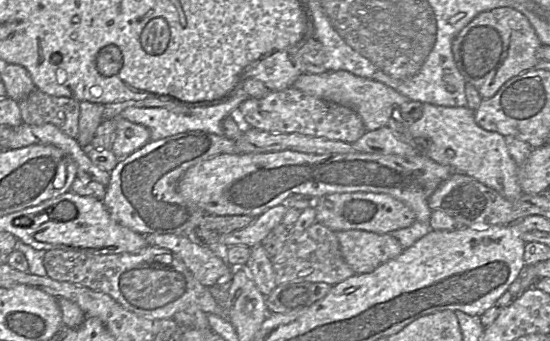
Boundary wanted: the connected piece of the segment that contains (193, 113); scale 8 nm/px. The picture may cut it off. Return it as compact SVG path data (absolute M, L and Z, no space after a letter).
M242 87L228 100L212 105L195 108L182 108L180 111L167 109L163 106L129 107L120 112L116 118L125 119L131 123L145 126L150 131L150 141L160 140L166 137L190 131L203 131L218 136L223 136L222 122L232 114L237 114L239 105L250 97Z

